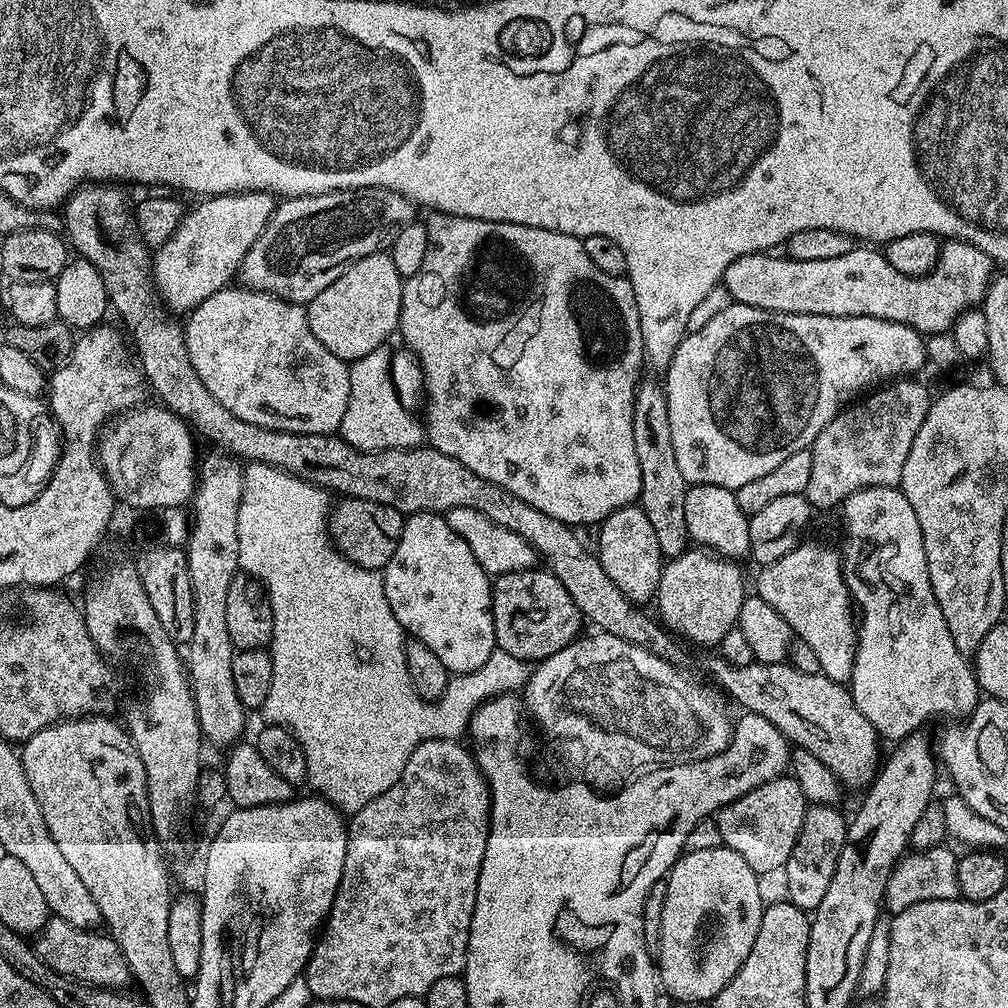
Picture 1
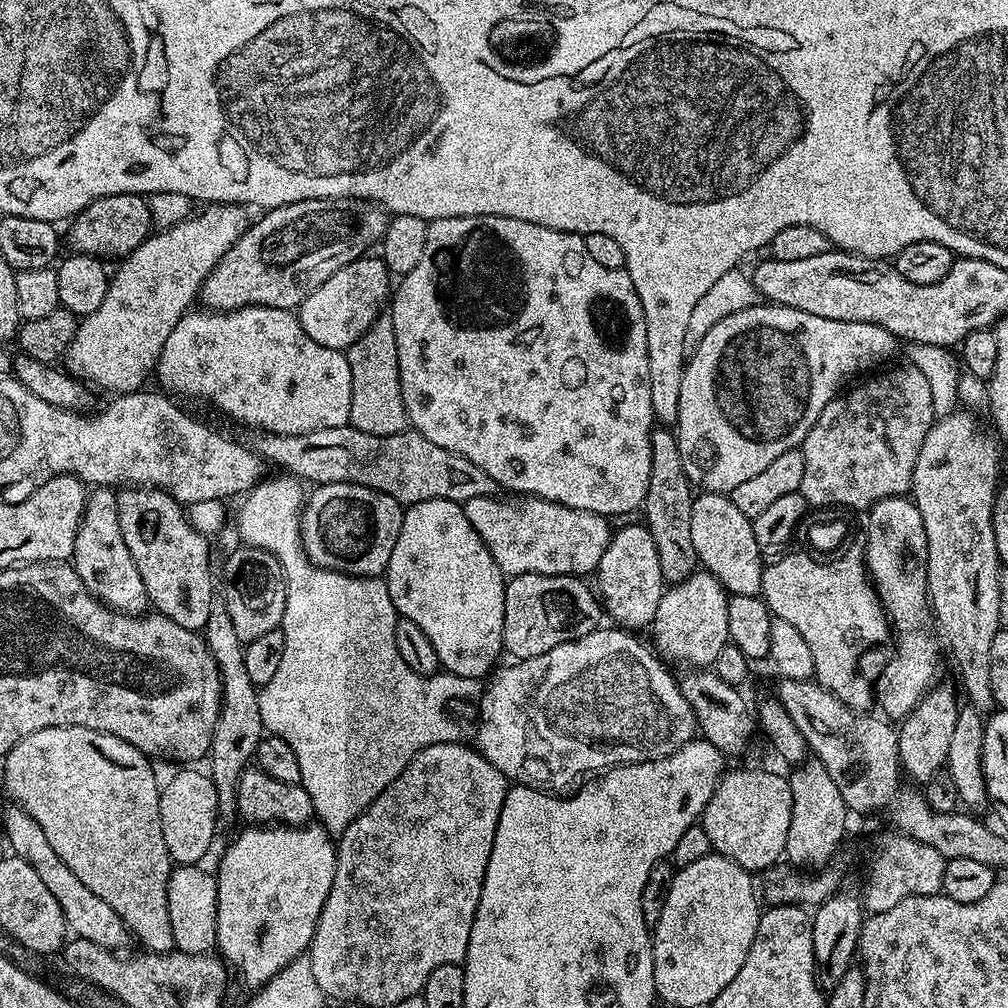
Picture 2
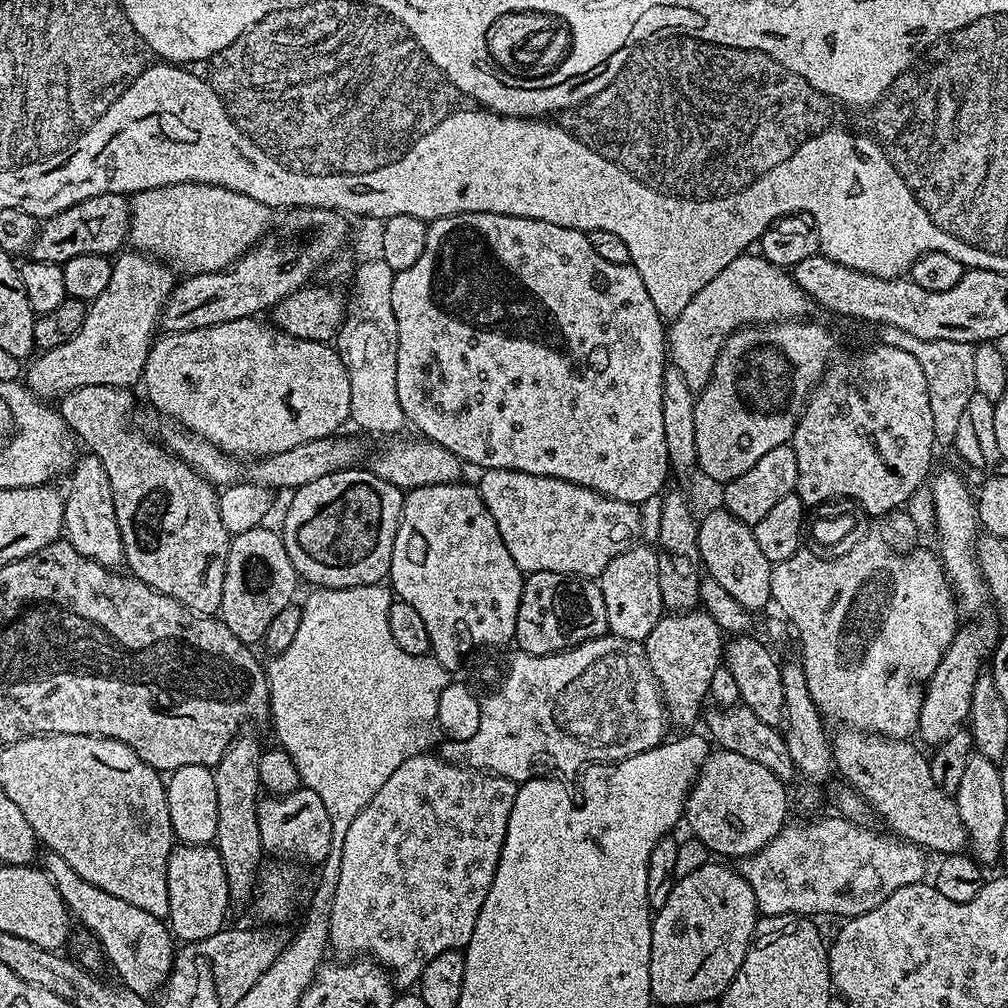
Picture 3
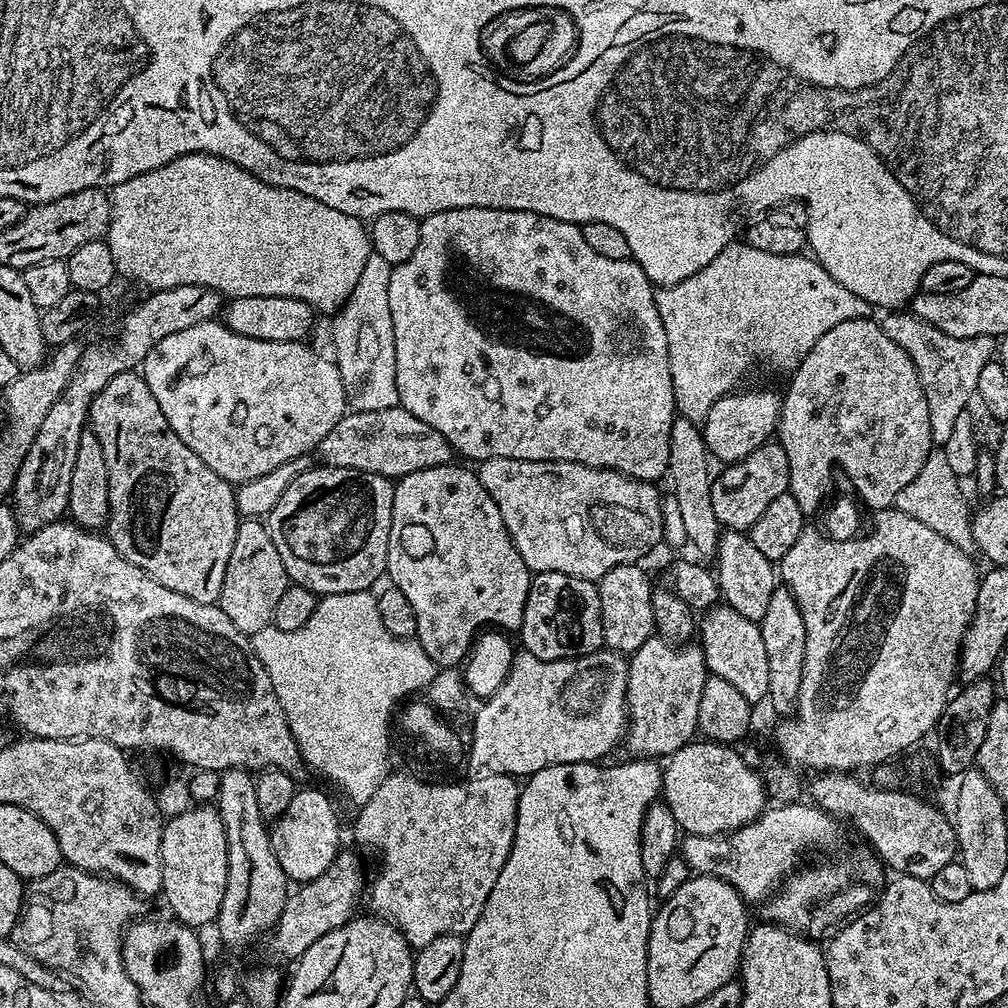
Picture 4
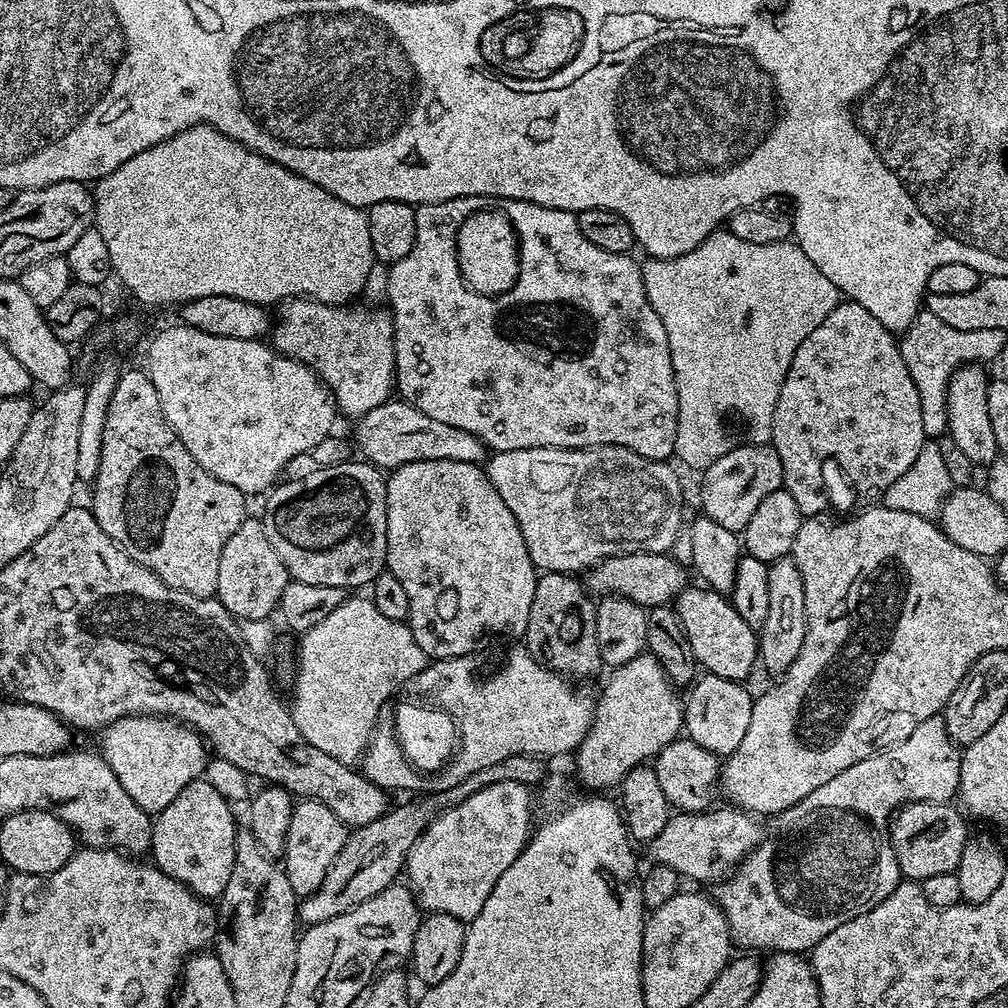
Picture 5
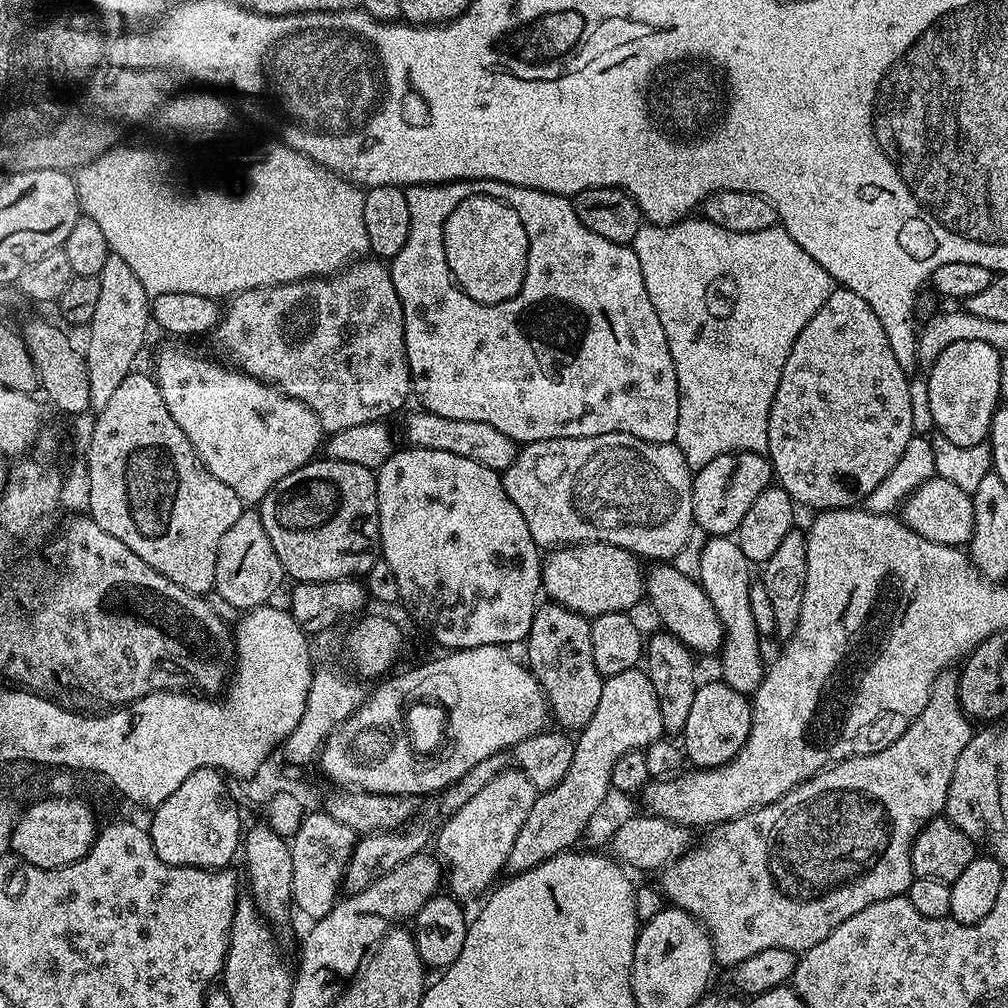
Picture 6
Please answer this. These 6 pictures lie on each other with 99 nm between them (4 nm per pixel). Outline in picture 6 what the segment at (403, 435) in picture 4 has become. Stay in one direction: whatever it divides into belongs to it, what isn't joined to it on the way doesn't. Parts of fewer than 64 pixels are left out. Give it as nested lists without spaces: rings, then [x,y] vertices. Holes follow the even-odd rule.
[[[415,410],[404,420],[404,436],[409,445],[426,450],[446,450],[450,454],[458,454],[458,458],[470,458],[470,462],[478,462],[490,470],[503,473],[504,469],[514,462],[518,445],[515,440],[506,438],[502,430],[494,430],[494,426],[486,426],[486,422],[462,422],[462,418],[442,418],[433,412]]]

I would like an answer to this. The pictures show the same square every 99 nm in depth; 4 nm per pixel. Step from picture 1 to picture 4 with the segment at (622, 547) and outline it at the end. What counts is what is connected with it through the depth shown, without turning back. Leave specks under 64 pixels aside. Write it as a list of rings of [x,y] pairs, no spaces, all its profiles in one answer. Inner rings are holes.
[[[639,563],[619,564],[608,571],[596,584],[602,606],[602,638],[604,648],[631,654],[655,633],[654,606],[652,605],[653,581],[648,581]]]

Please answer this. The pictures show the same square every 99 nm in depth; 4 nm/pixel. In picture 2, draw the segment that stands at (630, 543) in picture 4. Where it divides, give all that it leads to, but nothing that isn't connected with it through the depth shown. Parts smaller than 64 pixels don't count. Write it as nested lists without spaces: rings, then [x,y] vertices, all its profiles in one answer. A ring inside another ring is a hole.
[[[516,494],[512,500],[499,500],[499,495],[470,498],[463,503],[466,518],[470,518],[470,526],[478,530],[478,538],[490,550],[494,562],[511,578],[518,574],[546,574],[547,576],[579,576],[581,578],[595,573],[602,562],[602,554],[606,554],[606,546],[612,541],[614,531],[609,517],[599,516],[590,510],[574,510],[570,506],[562,506],[558,502],[543,500],[537,496]]]

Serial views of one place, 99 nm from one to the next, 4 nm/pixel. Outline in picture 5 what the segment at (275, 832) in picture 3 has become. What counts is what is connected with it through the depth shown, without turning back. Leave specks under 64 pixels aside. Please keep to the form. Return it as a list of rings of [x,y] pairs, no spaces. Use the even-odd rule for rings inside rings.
[[[301,799],[293,807],[290,826],[284,839],[282,867],[290,886],[296,891],[297,897],[303,898],[314,894],[322,886],[322,878],[326,878],[326,870],[330,870],[330,862],[338,858],[338,850],[346,842],[349,829],[322,802]]]

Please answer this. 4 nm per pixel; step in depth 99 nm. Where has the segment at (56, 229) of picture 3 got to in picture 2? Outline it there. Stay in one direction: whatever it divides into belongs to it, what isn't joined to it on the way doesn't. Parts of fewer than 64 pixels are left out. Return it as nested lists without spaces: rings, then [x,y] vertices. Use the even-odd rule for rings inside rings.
[[[114,194],[90,202],[90,206],[72,217],[67,228],[68,244],[72,247],[69,249],[73,253],[101,258],[129,256],[154,231],[147,199],[143,195],[134,194]]]

